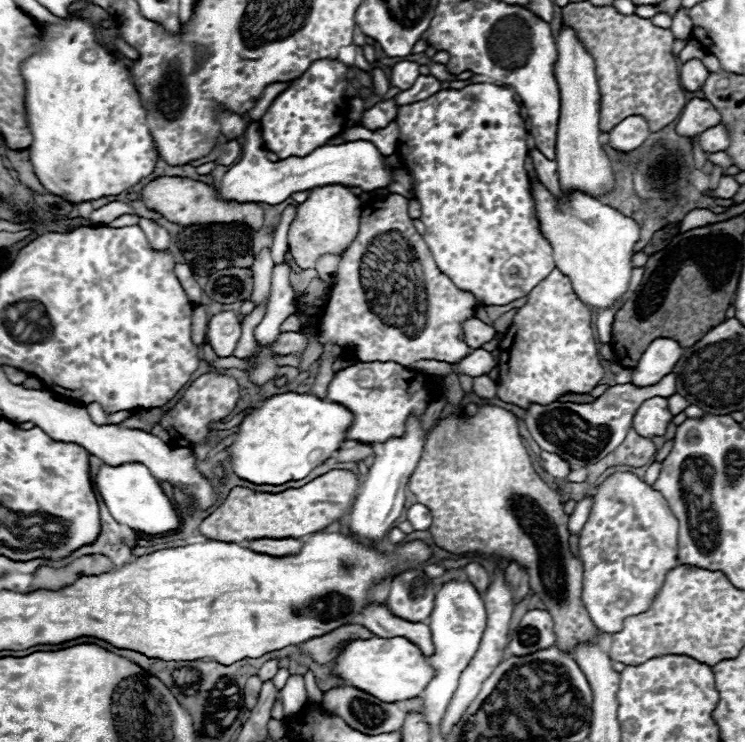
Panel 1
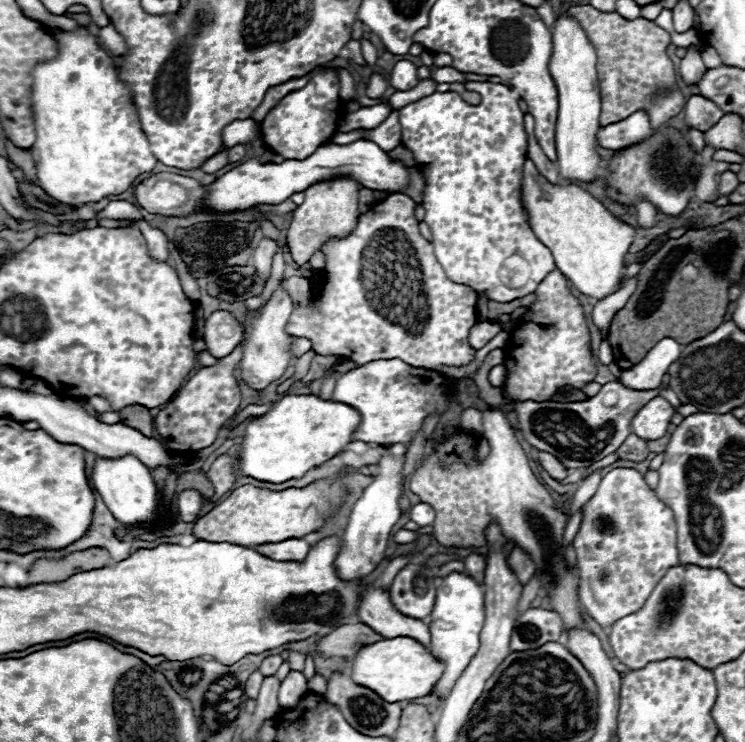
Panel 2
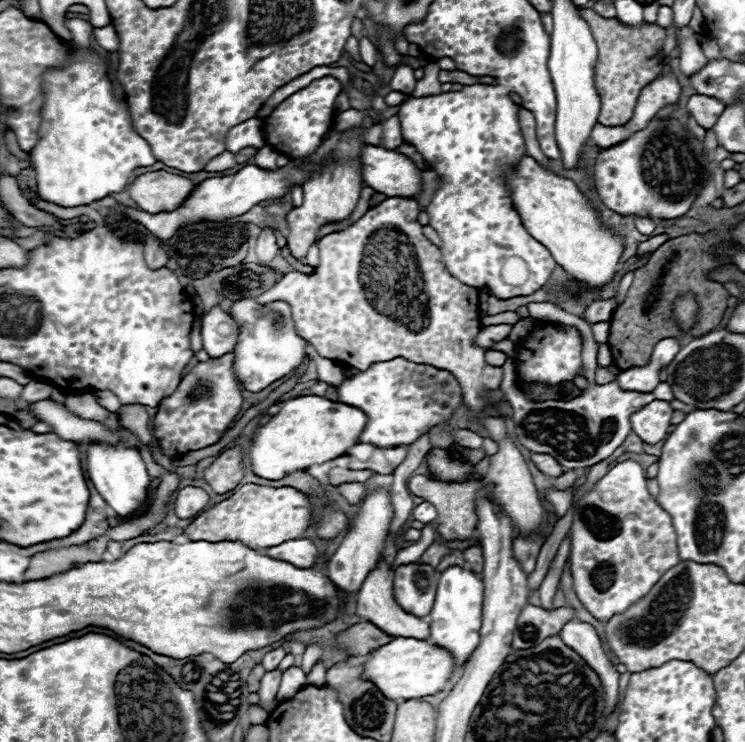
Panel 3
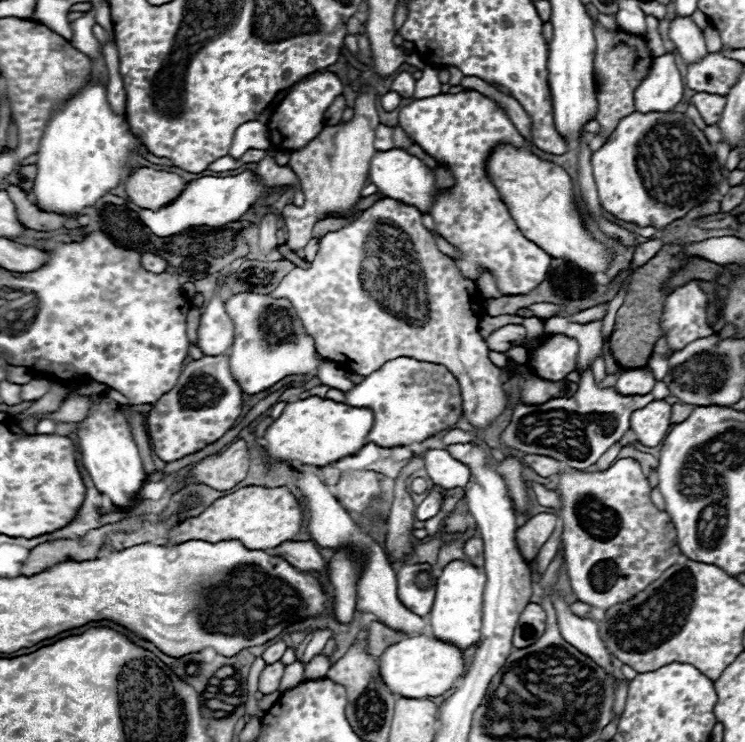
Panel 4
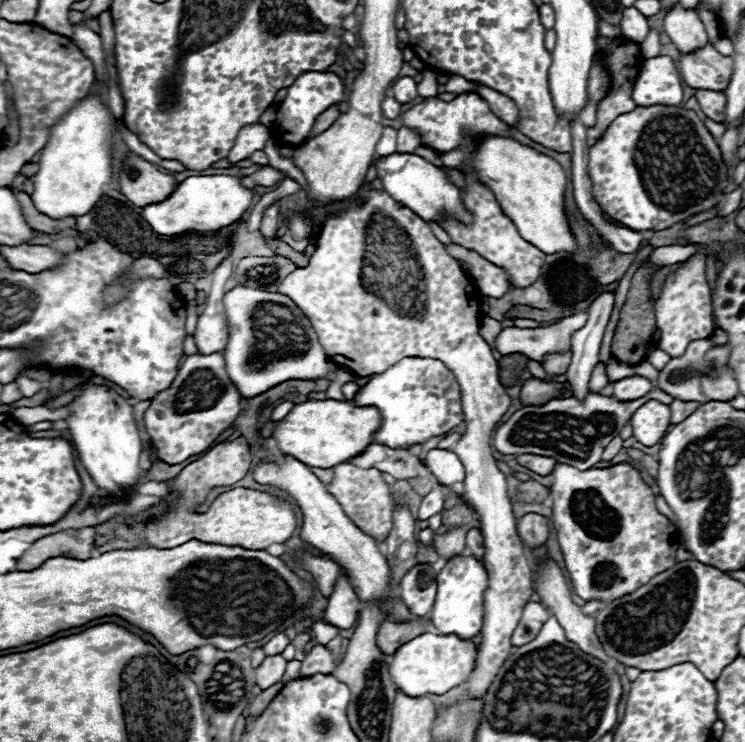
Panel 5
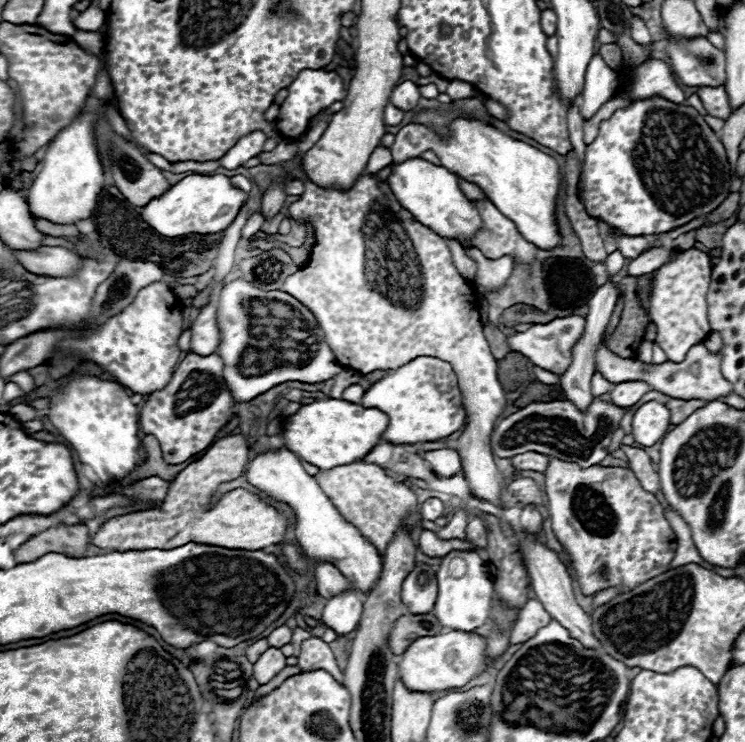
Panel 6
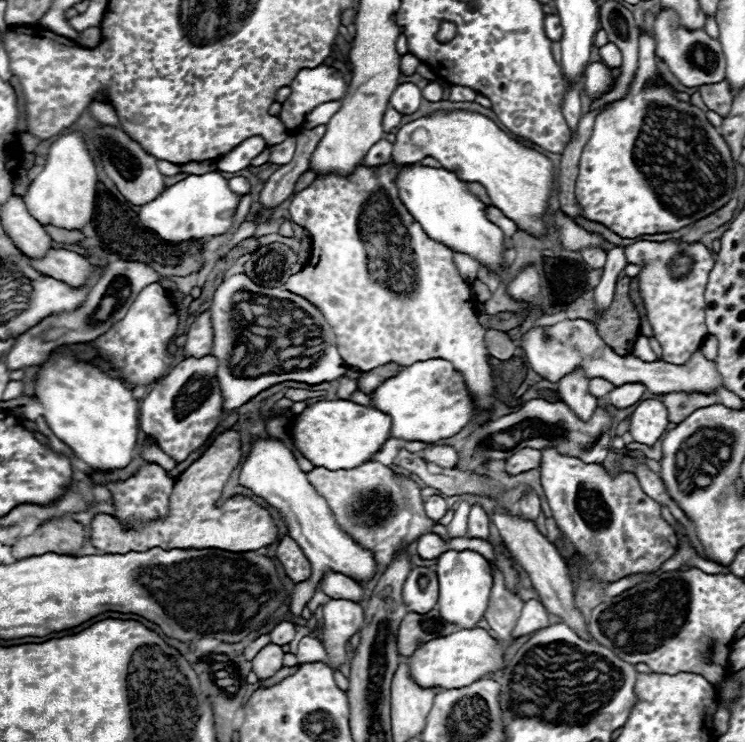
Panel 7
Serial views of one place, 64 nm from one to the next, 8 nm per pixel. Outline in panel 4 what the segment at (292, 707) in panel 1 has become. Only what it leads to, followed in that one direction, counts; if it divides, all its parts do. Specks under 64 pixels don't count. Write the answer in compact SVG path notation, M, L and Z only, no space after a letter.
M294 662L294 664L288 664L284 668L284 676L282 676L282 682L280 682L280 688L278 692L286 692L290 688L294 688L296 684L304 682L304 666L300 662Z

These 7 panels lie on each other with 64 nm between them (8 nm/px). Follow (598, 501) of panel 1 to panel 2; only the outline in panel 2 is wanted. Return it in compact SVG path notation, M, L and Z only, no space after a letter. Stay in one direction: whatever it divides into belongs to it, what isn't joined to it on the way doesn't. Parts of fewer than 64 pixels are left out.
M614 468L610 470L596 494L584 504L582 526L574 538L576 548L576 568L580 574L578 598L582 608L592 620L596 620L604 630L610 628L616 620L640 610L656 584L662 580L668 568L678 566L678 548L676 548L676 522L672 510L648 488L644 476L634 468Z

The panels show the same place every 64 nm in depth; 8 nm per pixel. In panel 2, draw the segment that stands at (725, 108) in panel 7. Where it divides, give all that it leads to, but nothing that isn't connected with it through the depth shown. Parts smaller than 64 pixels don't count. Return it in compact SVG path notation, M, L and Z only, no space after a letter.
M692 96L692 98L688 98L688 102L684 106L686 126L702 130L702 132L712 128L722 116L724 116L722 110L712 100L708 100L704 96Z

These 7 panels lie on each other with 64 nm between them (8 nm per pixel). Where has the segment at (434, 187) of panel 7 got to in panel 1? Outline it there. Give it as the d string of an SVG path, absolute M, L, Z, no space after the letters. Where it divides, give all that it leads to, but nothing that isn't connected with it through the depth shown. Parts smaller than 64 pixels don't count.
M250 122L242 140L240 160L226 172L220 186L216 188L220 196L226 200L280 204L294 192L312 190L318 186L340 184L340 186L356 186L362 192L372 192L378 188L386 188L390 182L392 182L392 170L384 168L380 150L368 140L356 140L338 146L320 146L304 158L290 156L288 160L270 162L266 158L266 148L260 136L258 122Z

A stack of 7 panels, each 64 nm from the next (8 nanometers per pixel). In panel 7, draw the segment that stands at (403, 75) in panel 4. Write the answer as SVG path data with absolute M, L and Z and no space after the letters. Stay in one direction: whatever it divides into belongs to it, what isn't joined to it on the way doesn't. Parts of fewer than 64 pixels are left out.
M404 82L400 84L392 96L390 96L390 106L394 110L398 110L400 114L412 114L418 110L420 106L420 100L422 100L422 94L420 94L420 88L416 84L410 84L410 82Z

